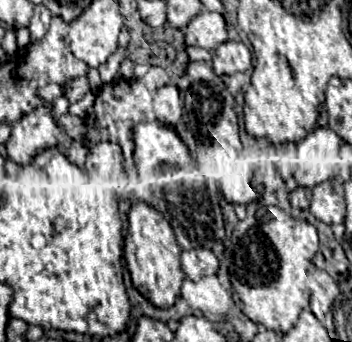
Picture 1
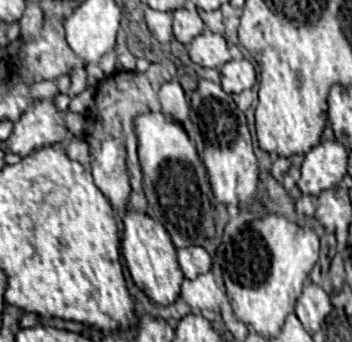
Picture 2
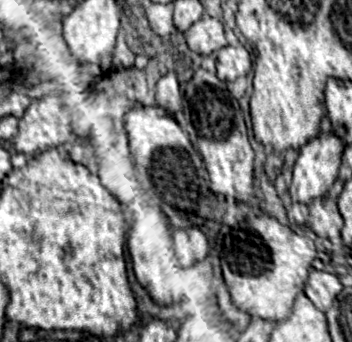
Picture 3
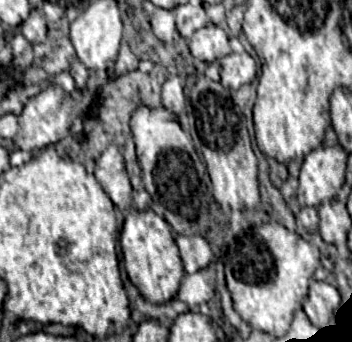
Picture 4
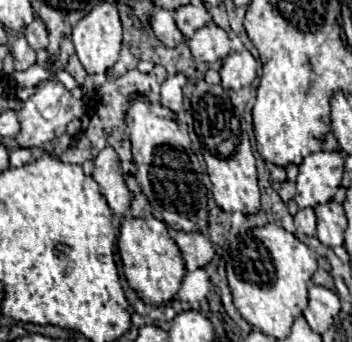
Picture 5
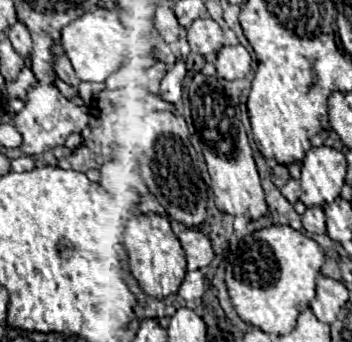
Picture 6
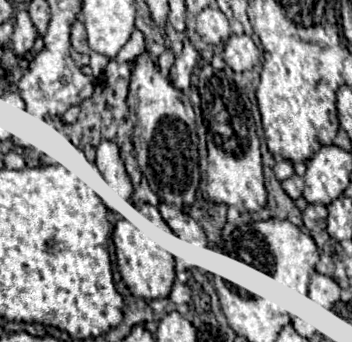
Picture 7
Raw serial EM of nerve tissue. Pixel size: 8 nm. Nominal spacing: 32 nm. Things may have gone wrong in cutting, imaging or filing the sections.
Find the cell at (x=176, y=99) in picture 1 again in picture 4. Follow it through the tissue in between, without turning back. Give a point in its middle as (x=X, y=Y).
(x=173, y=96)

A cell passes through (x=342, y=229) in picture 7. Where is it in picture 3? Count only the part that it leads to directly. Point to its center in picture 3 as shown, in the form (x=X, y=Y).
(x=326, y=221)

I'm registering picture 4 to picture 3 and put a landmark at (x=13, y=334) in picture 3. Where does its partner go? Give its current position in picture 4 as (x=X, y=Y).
(x=11, y=325)

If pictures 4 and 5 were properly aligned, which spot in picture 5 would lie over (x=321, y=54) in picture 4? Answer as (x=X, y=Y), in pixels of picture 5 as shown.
(x=320, y=51)

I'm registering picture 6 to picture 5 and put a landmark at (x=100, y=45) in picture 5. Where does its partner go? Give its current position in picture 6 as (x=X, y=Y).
(x=96, y=49)

